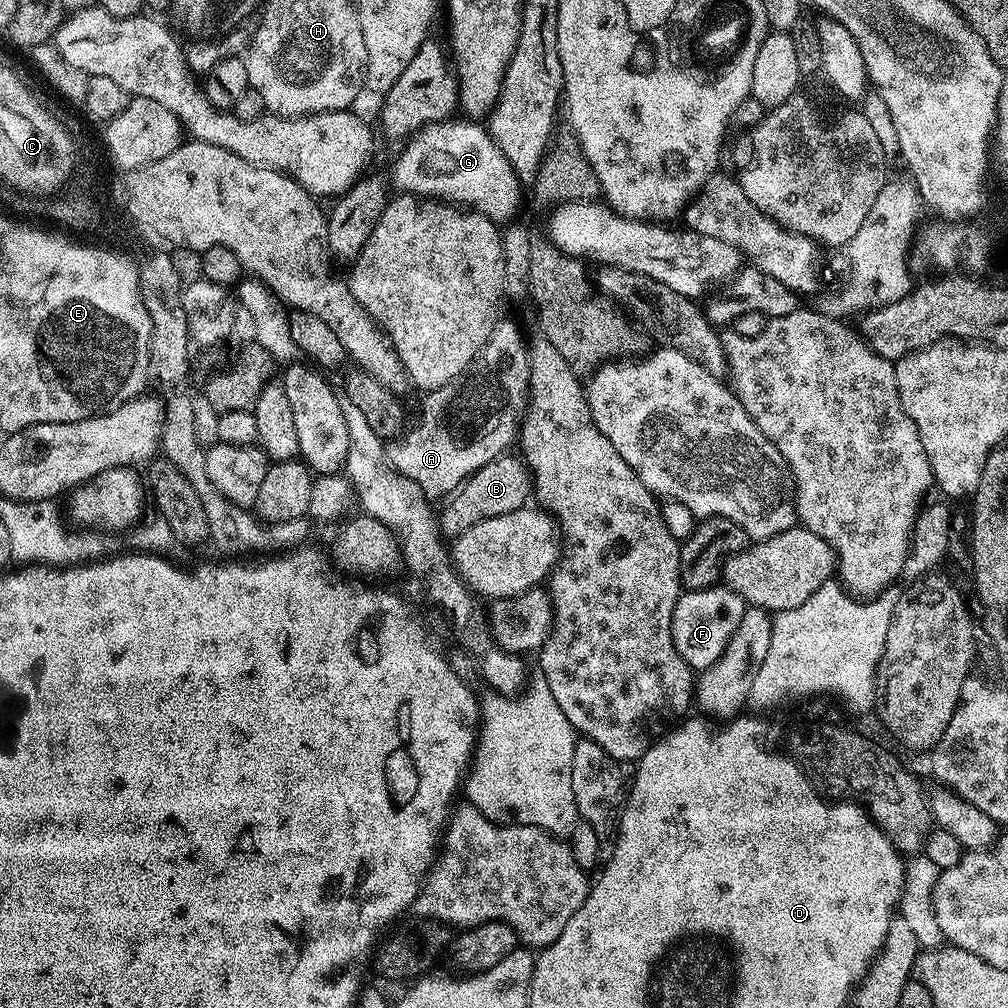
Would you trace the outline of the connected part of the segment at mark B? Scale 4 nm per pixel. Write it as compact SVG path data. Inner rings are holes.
M505 454L486 462L486 466L482 466L482 470L469 476L460 485L455 495L447 501L449 504L444 508L444 516L442 512L438 520L445 533L459 534L468 527L481 523L483 519L500 517L502 514L512 513L527 505L534 490L534 478L526 462L521 457L512 455Z

